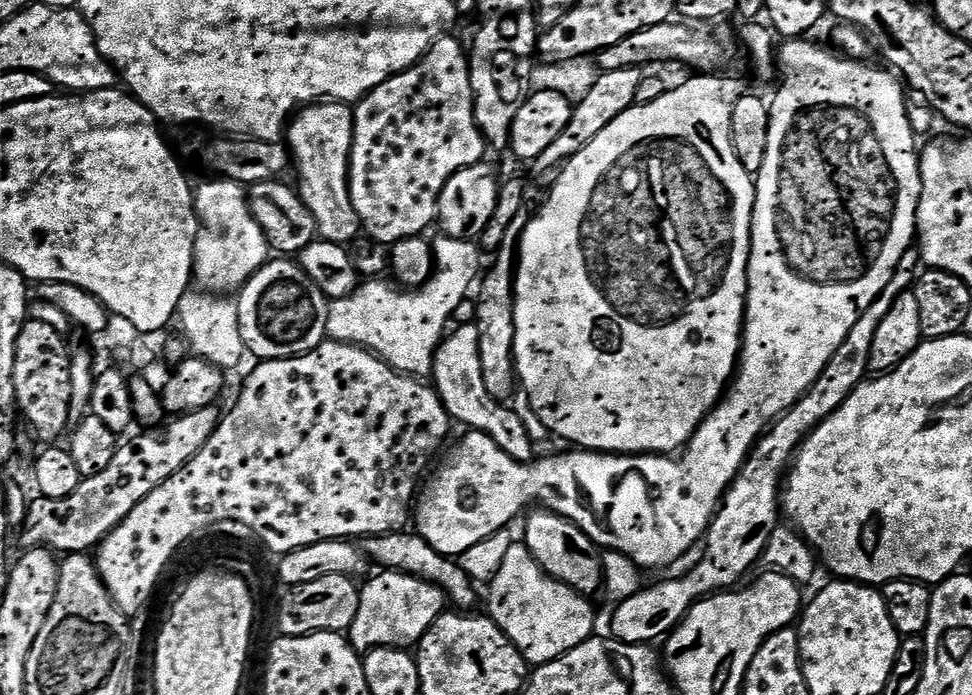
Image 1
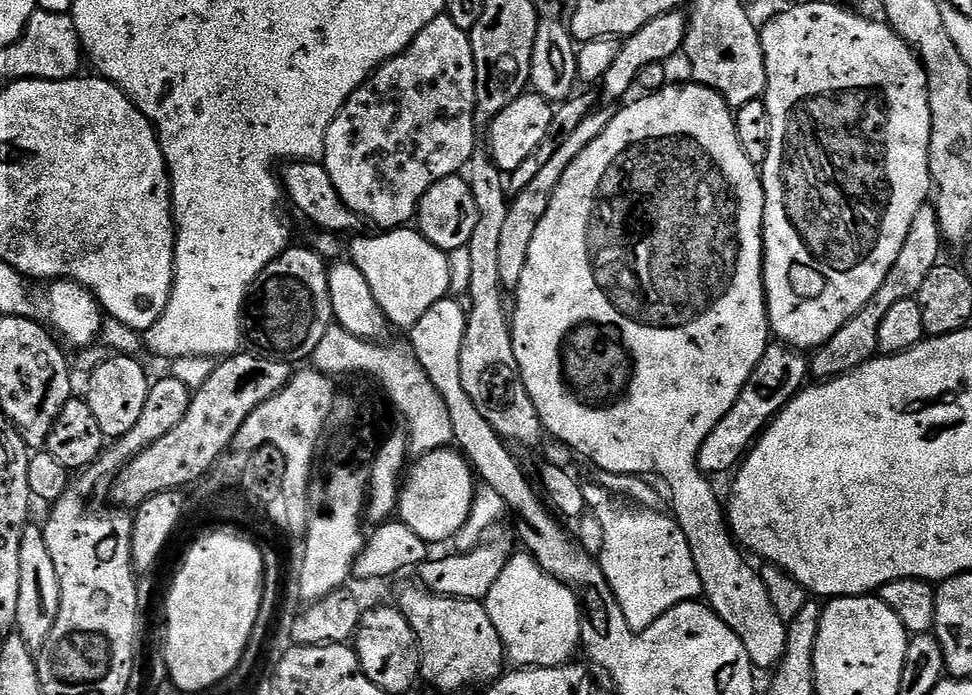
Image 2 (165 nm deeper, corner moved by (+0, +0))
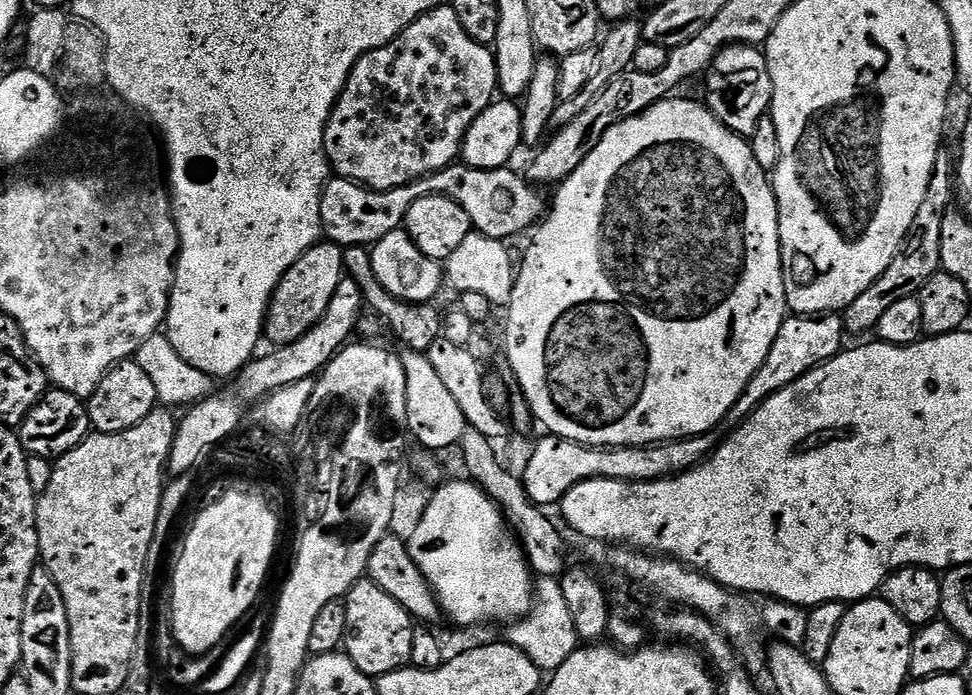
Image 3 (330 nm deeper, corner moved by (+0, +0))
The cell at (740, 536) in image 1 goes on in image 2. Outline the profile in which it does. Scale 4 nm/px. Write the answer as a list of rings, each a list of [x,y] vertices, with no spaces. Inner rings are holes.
[[[931,203],[924,204],[918,214],[914,214],[914,222],[910,222],[910,234],[906,234],[906,242],[902,246],[902,251],[898,253],[898,258],[894,266],[890,266],[890,274],[886,274],[886,282],[878,286],[878,291],[874,293],[874,298],[834,334],[820,348],[815,349],[810,356],[810,372],[817,381],[823,382],[829,378],[845,376],[848,372],[853,372],[858,366],[862,366],[870,359],[873,359],[878,352],[878,329],[882,327],[882,322],[886,319],[888,311],[903,300],[911,300],[922,290],[922,282],[930,275],[930,270],[934,270],[936,264],[941,263],[940,251],[946,248],[946,241],[940,232],[940,223],[935,207]]]

